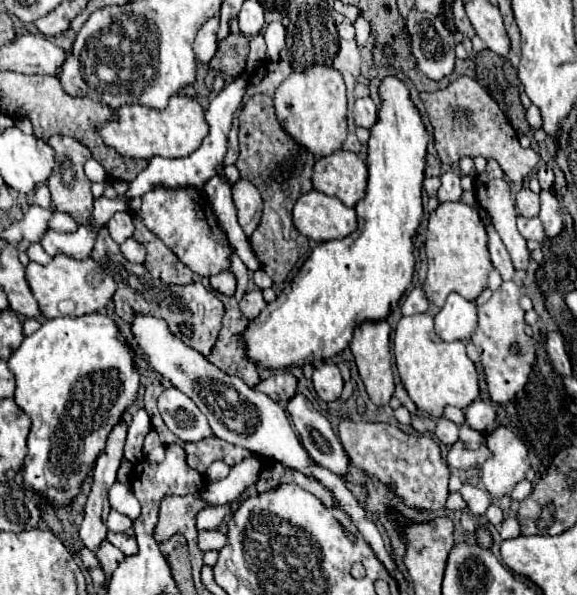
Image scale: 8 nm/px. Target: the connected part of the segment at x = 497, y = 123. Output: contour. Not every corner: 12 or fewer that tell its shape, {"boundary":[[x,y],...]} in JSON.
{"boundary":[[462,75],[420,93],[446,167],[496,159],[522,183],[538,153],[518,143],[498,103]]}

